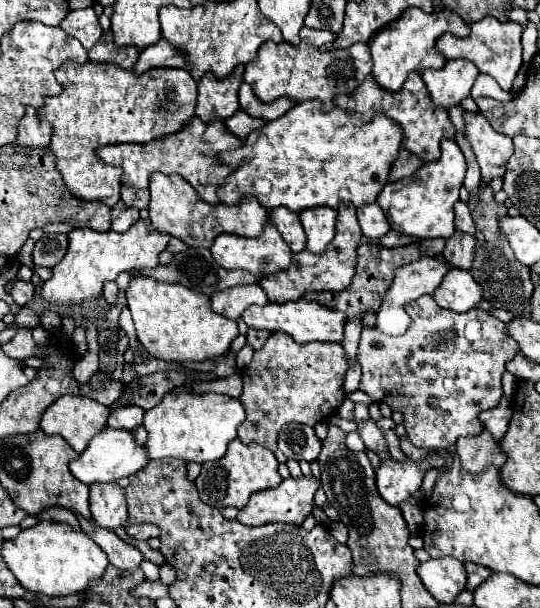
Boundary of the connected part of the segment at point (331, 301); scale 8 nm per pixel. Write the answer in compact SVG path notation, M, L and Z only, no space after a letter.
M364 243L358 247L358 269L356 269L356 275L352 279L352 283L342 289L342 291L322 291L322 293L306 293L304 299L310 299L310 301L318 301L320 305L328 307L328 309L340 309L344 311L348 317L364 317L364 313L368 311L378 311L380 309L380 303L394 279L394 271L396 267L400 265L406 265L406 263L412 263L416 259L420 259L420 249L418 249L418 243L412 243L412 245L406 245L406 247L394 247L394 249L388 249L388 247L382 247L378 243Z

